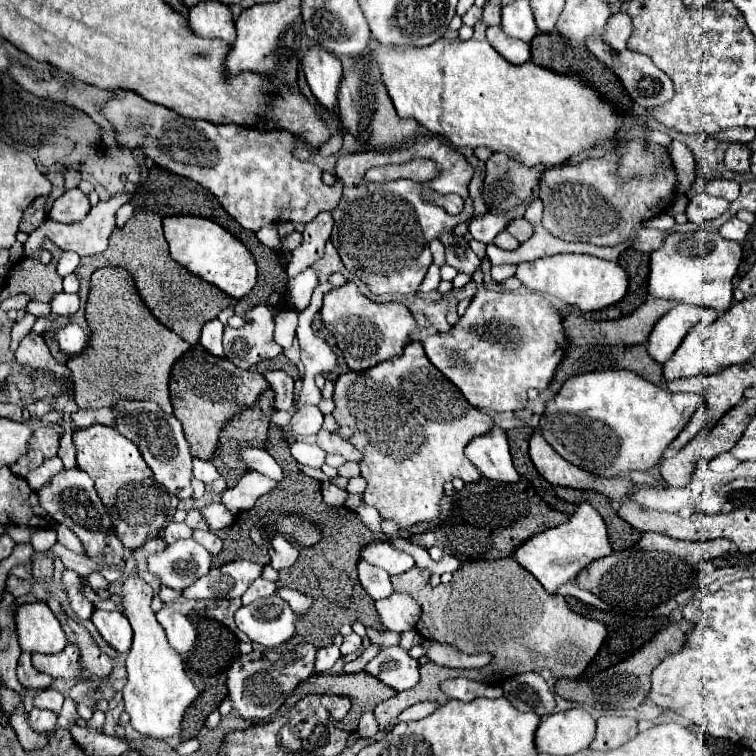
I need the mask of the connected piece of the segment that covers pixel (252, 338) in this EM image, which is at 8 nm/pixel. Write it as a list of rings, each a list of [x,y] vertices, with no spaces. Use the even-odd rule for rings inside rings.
[[[260,304],[247,312],[247,322],[243,328],[235,330],[225,326],[223,348],[225,358],[231,360],[237,368],[251,368],[261,360],[275,358],[283,348],[273,340],[274,317],[267,306]]]

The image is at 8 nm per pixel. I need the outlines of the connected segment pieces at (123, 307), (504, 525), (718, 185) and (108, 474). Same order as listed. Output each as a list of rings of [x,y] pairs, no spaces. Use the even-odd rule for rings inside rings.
[[[103,266],[93,272],[85,318],[91,330],[89,344],[81,354],[67,360],[75,380],[77,406],[93,410],[109,406],[119,398],[155,400],[167,414],[173,414],[167,388],[169,374],[189,344],[149,312],[127,268]]]
[[[481,478],[479,482],[465,484],[461,490],[453,494],[453,506],[445,520],[441,520],[433,530],[427,530],[423,534],[413,534],[409,542],[419,546],[445,548],[445,554],[451,554],[461,562],[493,560],[493,558],[511,556],[521,542],[525,542],[537,532],[563,524],[565,520],[567,516],[549,508],[535,494],[535,490],[527,480],[507,484],[507,482]]]
[[[711,180],[705,188],[707,194],[713,194],[713,196],[721,196],[725,198],[727,202],[733,202],[737,196],[739,196],[739,182],[735,180]]]
[[[89,426],[75,430],[73,442],[77,448],[77,466],[93,478],[95,490],[111,516],[117,538],[129,550],[141,548],[145,540],[149,540],[149,532],[163,530],[167,516],[177,508],[177,496],[155,484],[153,472],[139,456],[135,444],[131,444],[125,436],[119,436],[111,426]]]

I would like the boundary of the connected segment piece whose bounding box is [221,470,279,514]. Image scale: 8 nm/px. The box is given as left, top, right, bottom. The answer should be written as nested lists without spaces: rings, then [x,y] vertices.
[[[247,472],[241,482],[237,482],[237,486],[233,488],[227,488],[223,490],[221,494],[221,502],[233,512],[233,514],[239,514],[241,510],[249,510],[253,508],[255,500],[263,494],[267,494],[269,490],[277,488],[279,482],[259,474],[259,472]]]

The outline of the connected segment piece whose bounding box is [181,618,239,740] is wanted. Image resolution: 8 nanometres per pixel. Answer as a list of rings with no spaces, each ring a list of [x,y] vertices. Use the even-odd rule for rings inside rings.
[[[199,618],[197,632],[199,632],[199,640],[195,642],[193,650],[187,656],[185,674],[199,688],[199,698],[187,708],[187,714],[183,716],[183,724],[181,724],[181,738],[183,740],[195,738],[197,732],[199,732],[199,728],[203,726],[205,718],[209,716],[209,712],[213,712],[215,708],[219,708],[221,700],[227,696],[227,686],[225,686],[227,668],[231,668],[233,660],[239,656],[239,644],[237,644],[239,640],[237,640],[237,636],[227,626],[223,626],[223,624],[215,622],[215,620]]]

